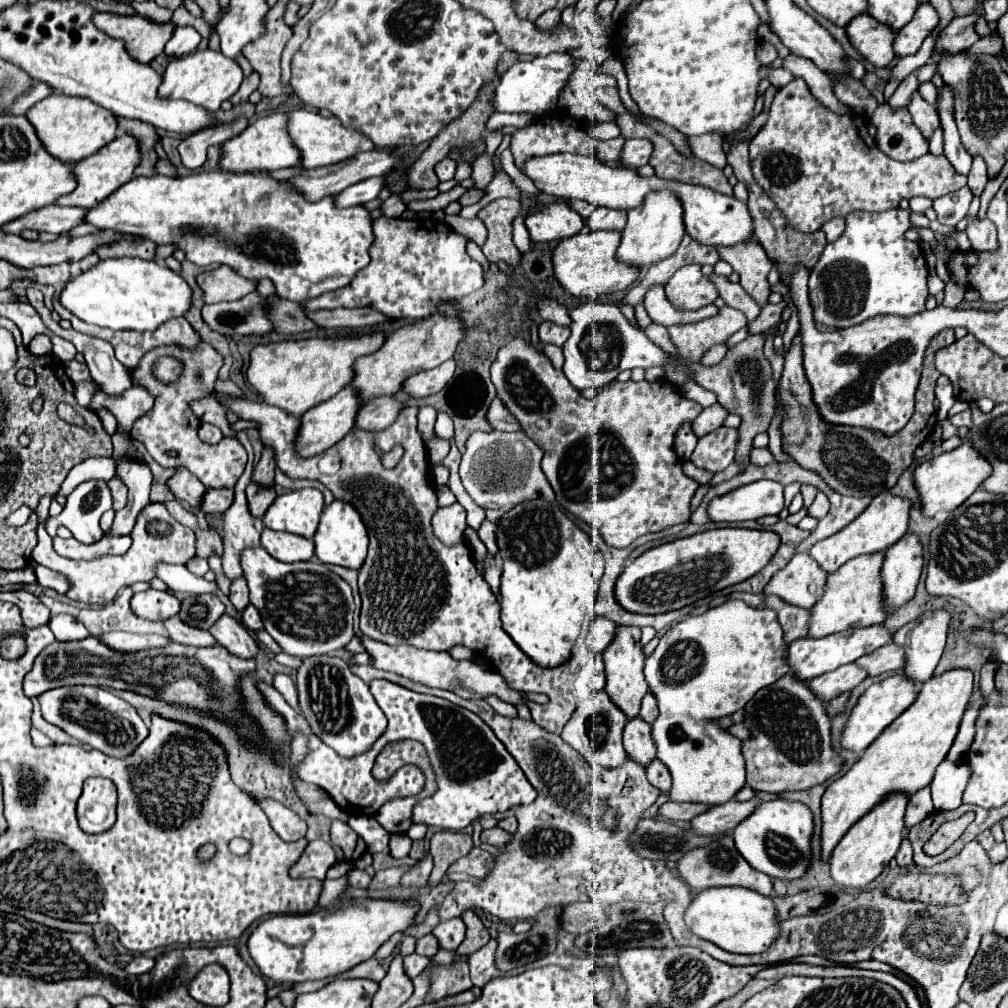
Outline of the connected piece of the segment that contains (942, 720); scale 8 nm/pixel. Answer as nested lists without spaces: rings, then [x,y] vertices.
[[[949,670],[941,676],[933,676],[931,680],[927,680],[915,702],[907,708],[907,712],[903,712],[899,718],[895,718],[895,722],[891,726],[887,726],[887,730],[883,730],[883,734],[879,734],[879,738],[875,738],[875,742],[859,756],[859,760],[847,770],[847,774],[843,774],[841,778],[833,780],[823,798],[821,798],[821,860],[829,860],[833,848],[839,844],[839,840],[847,834],[847,830],[859,822],[859,818],[863,818],[863,814],[869,814],[871,808],[875,808],[879,802],[883,802],[883,798],[887,798],[887,794],[895,794],[895,792],[905,792],[907,796],[915,794],[915,790],[921,790],[923,786],[929,786],[935,768],[943,762],[945,754],[949,752],[953,738],[959,730],[959,722],[961,716],[965,712],[965,706],[971,698],[973,692],[973,672],[971,670]]]

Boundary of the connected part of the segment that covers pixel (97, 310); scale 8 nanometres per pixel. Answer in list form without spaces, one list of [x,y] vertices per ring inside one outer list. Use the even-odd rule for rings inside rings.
[[[109,258],[109,260],[101,260],[97,266],[93,266],[85,274],[71,278],[65,284],[65,290],[59,300],[67,310],[83,318],[87,324],[95,324],[95,326],[103,326],[111,330],[147,332],[147,330],[157,330],[159,326],[163,326],[163,322],[171,318],[185,316],[191,308],[191,298],[193,298],[191,286],[177,272],[167,268],[163,262],[155,262],[155,260],[147,262],[139,258]]]

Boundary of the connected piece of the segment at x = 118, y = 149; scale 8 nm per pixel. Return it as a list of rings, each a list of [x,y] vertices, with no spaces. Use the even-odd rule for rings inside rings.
[[[123,134],[119,138],[115,138],[113,142],[109,142],[107,146],[103,146],[101,150],[97,150],[95,154],[91,154],[89,158],[83,158],[79,162],[75,162],[73,174],[77,180],[77,188],[65,196],[61,196],[55,204],[59,206],[95,206],[95,204],[83,204],[83,202],[103,202],[105,198],[109,198],[119,186],[127,184],[133,178],[133,170],[139,164],[139,146],[137,140],[129,134]]]

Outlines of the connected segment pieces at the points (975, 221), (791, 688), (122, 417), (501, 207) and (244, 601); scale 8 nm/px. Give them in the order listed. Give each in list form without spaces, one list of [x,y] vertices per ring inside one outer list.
[[[979,216],[967,218],[965,234],[975,250],[995,250],[997,248],[997,230],[991,220],[981,220]]]
[[[791,674],[765,686],[747,702],[743,726],[751,732],[751,736],[743,740],[743,756],[747,762],[747,784],[755,790],[807,790],[823,784],[841,768],[843,760],[831,748],[825,706],[811,694],[807,682]]]
[[[133,386],[131,390],[127,390],[121,396],[109,398],[101,391],[94,394],[90,402],[90,408],[98,411],[101,408],[107,408],[115,418],[121,430],[129,432],[133,422],[143,416],[151,406],[153,406],[153,394],[149,394],[147,390],[143,390],[141,386]]]
[[[497,198],[493,202],[489,202],[479,214],[477,218],[485,224],[489,236],[485,240],[485,244],[481,246],[483,254],[487,256],[487,260],[491,264],[499,264],[499,262],[507,262],[509,266],[521,266],[521,252],[515,248],[513,240],[511,240],[511,232],[513,232],[513,220],[517,216],[531,216],[535,212],[539,212],[541,206],[533,206],[533,208],[523,208],[521,202],[511,200],[511,198]]]
[[[243,576],[231,580],[231,586],[229,586],[229,600],[231,600],[231,604],[235,606],[237,612],[241,612],[241,610],[249,604],[249,590],[247,590],[247,582],[245,582]]]

